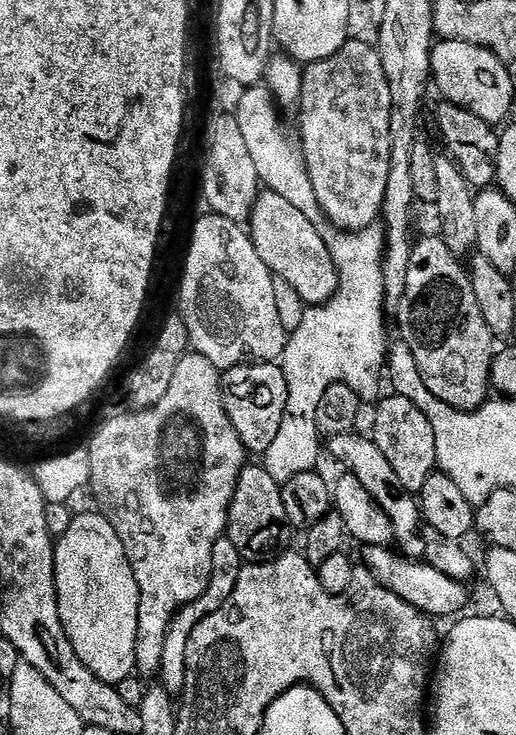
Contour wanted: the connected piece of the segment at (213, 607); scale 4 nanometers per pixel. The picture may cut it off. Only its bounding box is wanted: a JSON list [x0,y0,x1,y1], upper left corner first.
[158,538,242,694]

